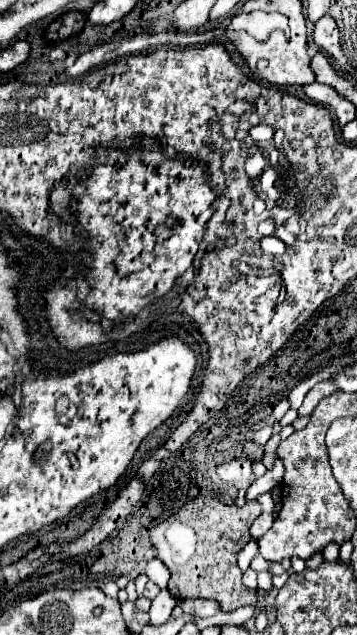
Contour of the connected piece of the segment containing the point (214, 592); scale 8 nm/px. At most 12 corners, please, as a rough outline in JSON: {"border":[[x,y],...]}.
{"border":[[196,496],[152,530],[174,598],[256,606],[238,552],[260,504]]}

